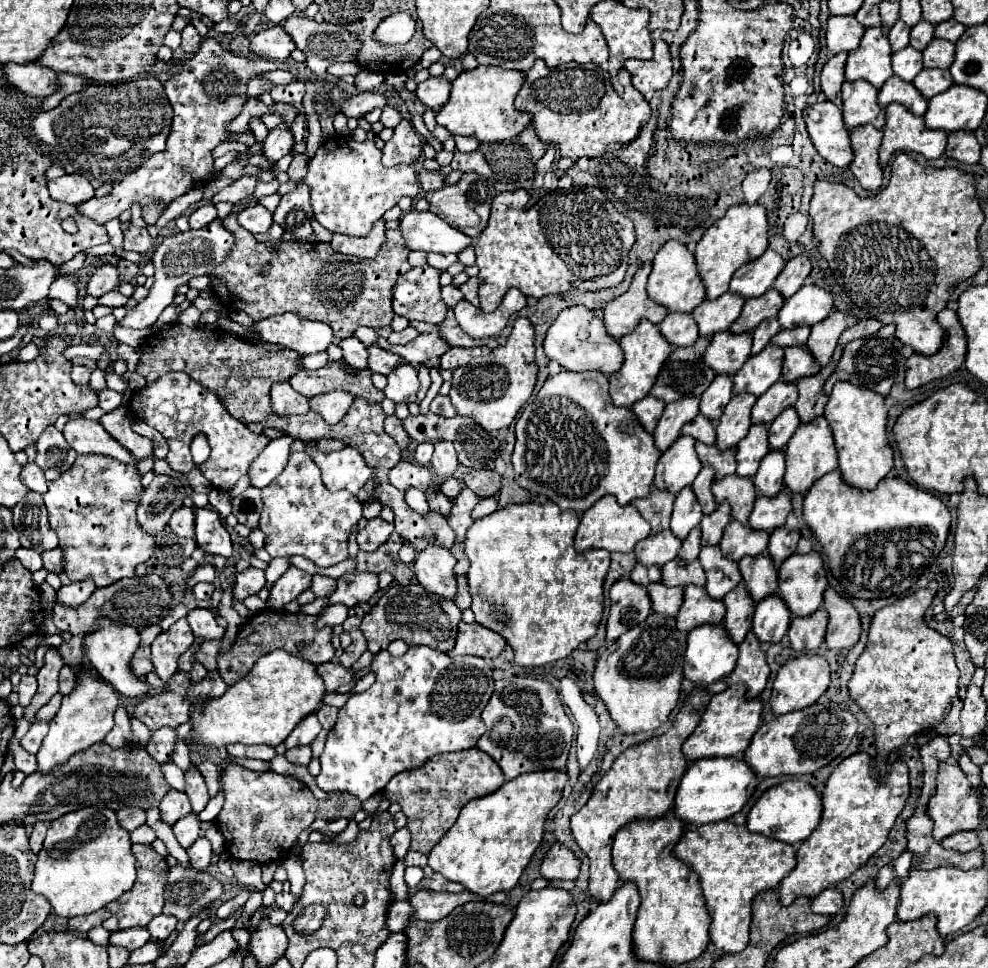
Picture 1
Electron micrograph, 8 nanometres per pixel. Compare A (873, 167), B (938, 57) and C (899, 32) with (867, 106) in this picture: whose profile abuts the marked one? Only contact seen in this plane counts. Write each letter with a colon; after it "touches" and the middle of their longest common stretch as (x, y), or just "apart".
A: touches (867, 124)
B: apart
C: apart

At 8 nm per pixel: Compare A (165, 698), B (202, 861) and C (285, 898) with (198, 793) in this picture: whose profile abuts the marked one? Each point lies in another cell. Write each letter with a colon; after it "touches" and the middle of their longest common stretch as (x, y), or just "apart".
A: apart
B: apart
C: apart

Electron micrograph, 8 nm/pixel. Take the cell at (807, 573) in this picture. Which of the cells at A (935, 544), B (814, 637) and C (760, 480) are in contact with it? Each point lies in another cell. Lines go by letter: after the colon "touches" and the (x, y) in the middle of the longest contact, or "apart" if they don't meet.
A: touches (826, 562)
B: touches (807, 615)
C: apart

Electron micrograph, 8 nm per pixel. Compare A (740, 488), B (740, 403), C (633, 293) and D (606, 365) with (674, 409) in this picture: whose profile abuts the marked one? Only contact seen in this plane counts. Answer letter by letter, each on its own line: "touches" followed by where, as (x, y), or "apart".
A: apart
B: apart
C: apart
D: apart

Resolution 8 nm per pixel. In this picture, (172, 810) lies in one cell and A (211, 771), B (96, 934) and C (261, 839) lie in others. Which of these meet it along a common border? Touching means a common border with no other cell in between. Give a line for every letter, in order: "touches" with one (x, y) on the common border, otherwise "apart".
A: apart
B: apart
C: apart

